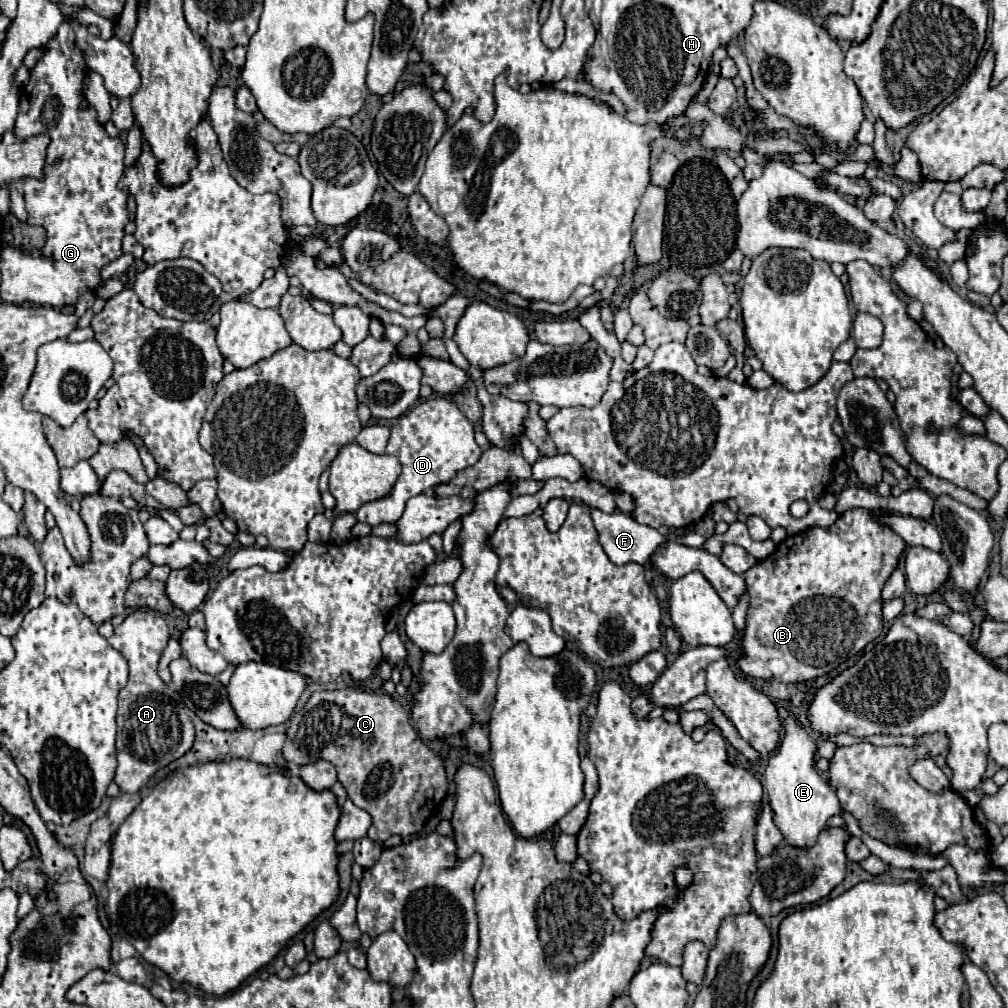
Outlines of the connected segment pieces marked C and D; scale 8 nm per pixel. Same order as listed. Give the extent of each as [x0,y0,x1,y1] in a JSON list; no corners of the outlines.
[[282,687,448,843],[356,395,482,527]]

